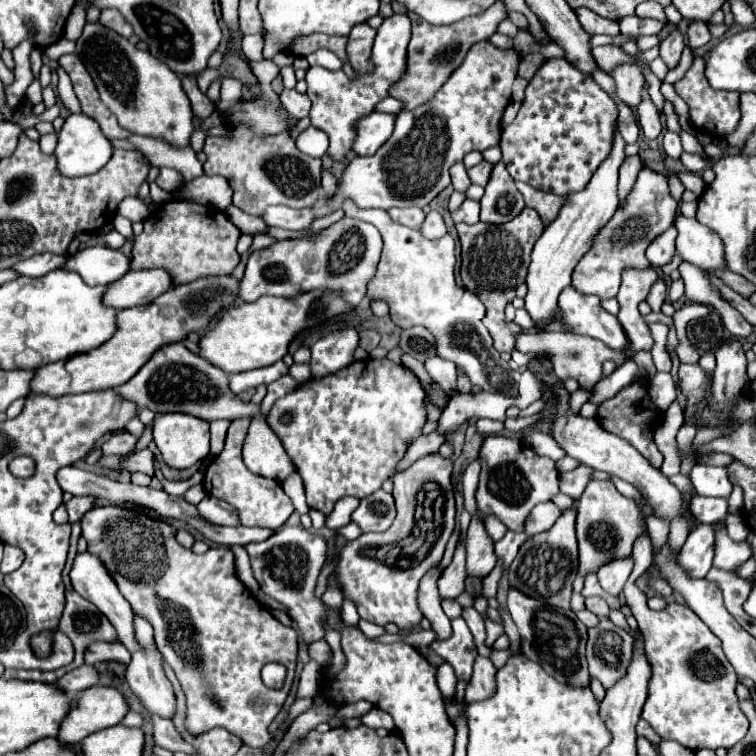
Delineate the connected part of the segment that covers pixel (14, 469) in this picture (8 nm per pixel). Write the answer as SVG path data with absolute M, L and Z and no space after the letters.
M17 456L10 462L9 470L17 477L26 478L34 474L35 463L27 456Z

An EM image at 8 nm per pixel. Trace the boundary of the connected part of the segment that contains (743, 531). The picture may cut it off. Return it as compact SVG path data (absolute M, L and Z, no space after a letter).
M729 514L727 516L727 532L733 540L745 540L749 534L747 524L743 524L743 518L739 514Z

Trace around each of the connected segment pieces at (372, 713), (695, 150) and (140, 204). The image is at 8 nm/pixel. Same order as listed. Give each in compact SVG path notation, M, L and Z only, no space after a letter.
M371 708L365 716L361 716L359 718L361 720L361 724L365 724L365 726L371 726L371 728L387 728L389 732L391 730L395 730L395 724L393 724L393 718L387 714L387 712L383 712L383 710L379 710L379 708Z
M681 132L681 142L683 142L683 150L685 152L691 152L691 154L699 154L701 158L705 158L705 152L701 148L701 144L697 142L695 136L687 134L687 132Z
M127 196L127 198L119 204L117 212L119 212L121 216L129 218L131 222L143 222L143 220L151 214L147 202L141 200L141 198L137 198L137 196Z

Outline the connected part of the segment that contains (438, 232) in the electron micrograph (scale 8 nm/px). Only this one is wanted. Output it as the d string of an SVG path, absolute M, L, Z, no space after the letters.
M431 210L431 212L425 216L425 220L423 220L421 228L419 228L419 234L421 234L423 238L429 238L429 240L433 240L433 238L439 238L439 236L445 236L445 234L447 234L445 224L443 224L443 218L439 216L439 212Z

